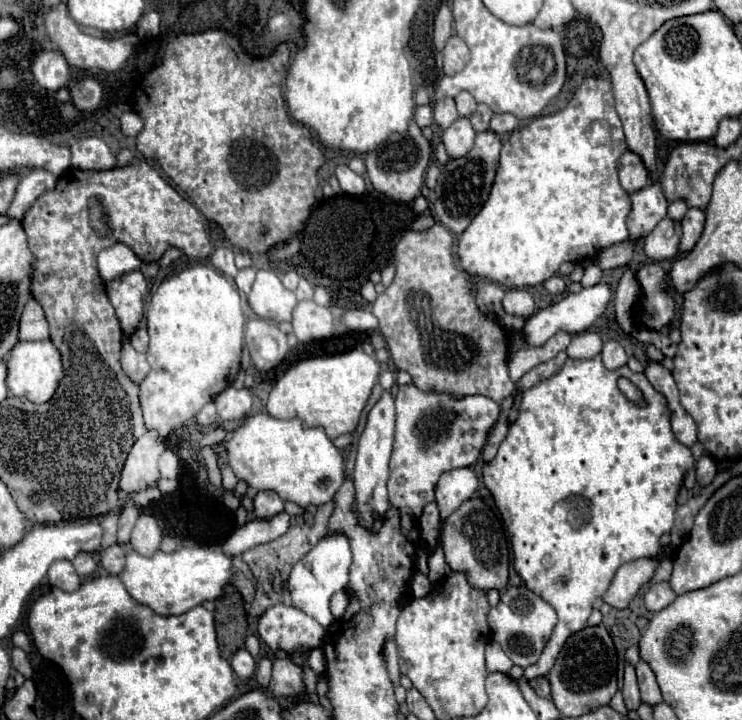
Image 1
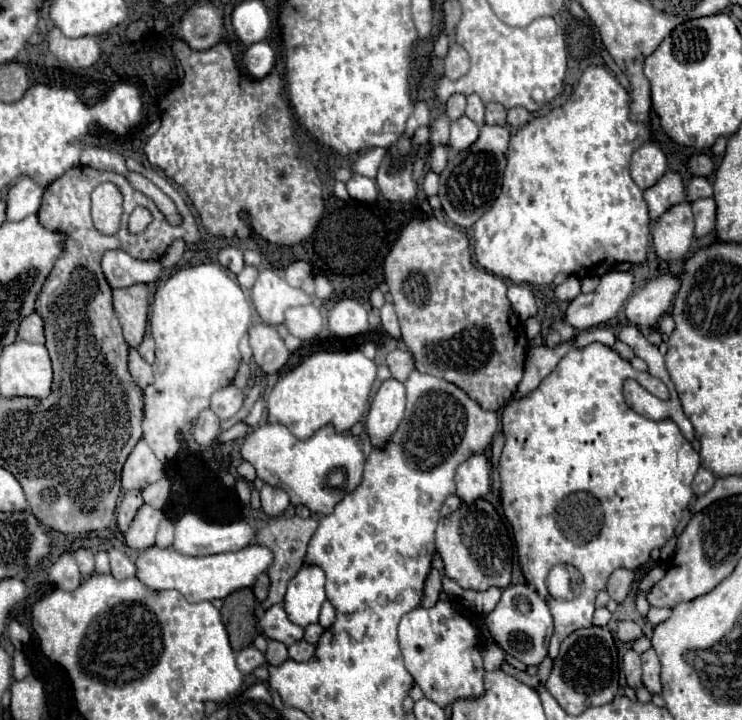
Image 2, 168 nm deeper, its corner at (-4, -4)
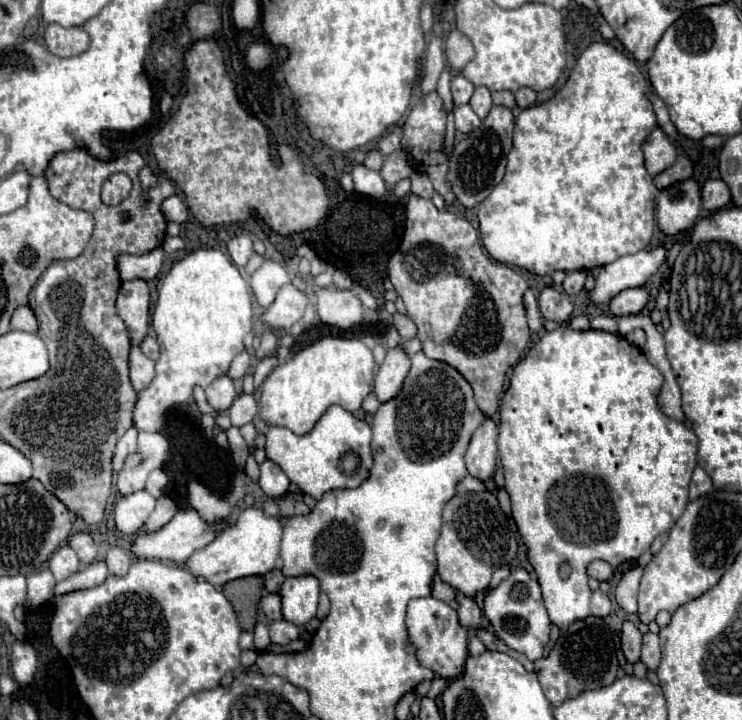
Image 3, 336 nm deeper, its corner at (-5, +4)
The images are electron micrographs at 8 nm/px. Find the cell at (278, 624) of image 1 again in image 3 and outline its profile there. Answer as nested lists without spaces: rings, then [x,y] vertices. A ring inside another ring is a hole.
[[[266,594],[260,604],[262,604],[262,610],[264,610],[264,614],[266,614],[268,620],[282,620],[280,596],[278,594]]]

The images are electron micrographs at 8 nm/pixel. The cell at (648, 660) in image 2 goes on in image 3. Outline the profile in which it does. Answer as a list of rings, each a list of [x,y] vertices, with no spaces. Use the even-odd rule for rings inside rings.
[[[648,632],[644,634],[644,642],[642,642],[642,658],[640,658],[648,670],[656,670],[660,664],[660,644],[658,644],[658,636]]]

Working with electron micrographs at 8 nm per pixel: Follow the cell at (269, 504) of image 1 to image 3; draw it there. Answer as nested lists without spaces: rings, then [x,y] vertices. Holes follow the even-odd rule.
[[[268,458],[260,464],[260,480],[258,482],[260,482],[260,488],[264,490],[264,494],[270,498],[284,496],[288,490],[288,484],[290,484],[290,480],[282,472],[282,468]]]

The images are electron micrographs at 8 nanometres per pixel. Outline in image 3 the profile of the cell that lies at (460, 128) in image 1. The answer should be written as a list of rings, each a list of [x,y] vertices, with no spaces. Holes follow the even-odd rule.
[[[470,104],[464,106],[456,106],[454,110],[454,124],[458,132],[472,132],[480,126],[480,118],[476,116],[476,112],[470,108]]]

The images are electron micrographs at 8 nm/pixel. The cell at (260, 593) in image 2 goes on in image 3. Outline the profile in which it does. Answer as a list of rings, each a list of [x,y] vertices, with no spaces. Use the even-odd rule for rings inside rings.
[[[270,570],[268,574],[264,574],[264,586],[268,592],[278,592],[282,582],[284,582],[284,574],[280,570]]]

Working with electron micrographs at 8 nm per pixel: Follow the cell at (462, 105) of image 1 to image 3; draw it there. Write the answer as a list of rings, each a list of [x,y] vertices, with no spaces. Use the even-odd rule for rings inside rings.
[[[478,86],[478,88],[474,90],[474,96],[470,98],[470,106],[472,106],[472,110],[484,120],[486,114],[490,112],[490,108],[492,108],[492,96],[490,96],[490,90],[484,88],[484,86]]]

